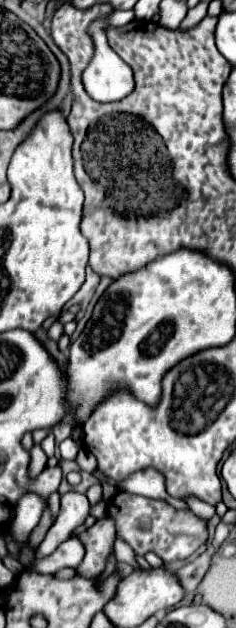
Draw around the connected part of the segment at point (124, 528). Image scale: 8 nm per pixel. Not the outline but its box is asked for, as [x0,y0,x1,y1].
[108,491,208,563]

